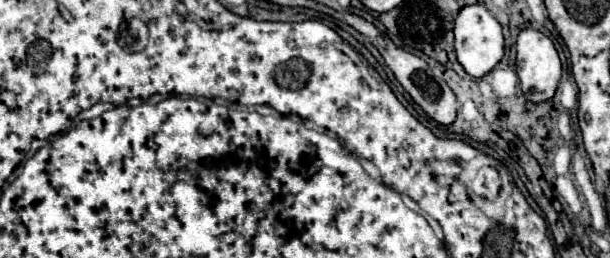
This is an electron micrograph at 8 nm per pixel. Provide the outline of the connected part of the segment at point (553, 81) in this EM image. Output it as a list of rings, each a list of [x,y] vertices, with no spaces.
[[[521,30],[517,36],[517,76],[529,102],[553,98],[561,80],[561,60],[553,42],[539,30]]]

